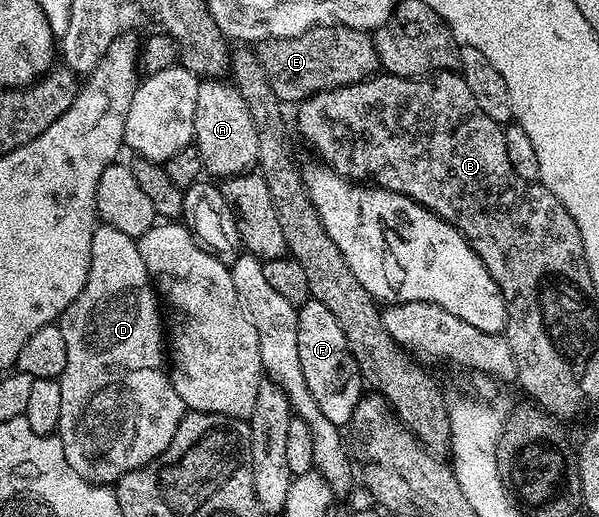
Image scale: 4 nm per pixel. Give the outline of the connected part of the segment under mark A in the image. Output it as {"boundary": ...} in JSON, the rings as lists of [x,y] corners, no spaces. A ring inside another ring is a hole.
{"boundary":[[[222,78],[203,79],[196,90],[196,118],[194,119],[193,143],[193,147],[198,149],[202,159],[203,169],[211,177],[218,176],[214,178],[239,176],[242,172],[251,171],[258,163],[257,142],[257,130],[256,126],[253,125],[248,106],[245,105],[244,98],[241,97],[233,83]]]}

